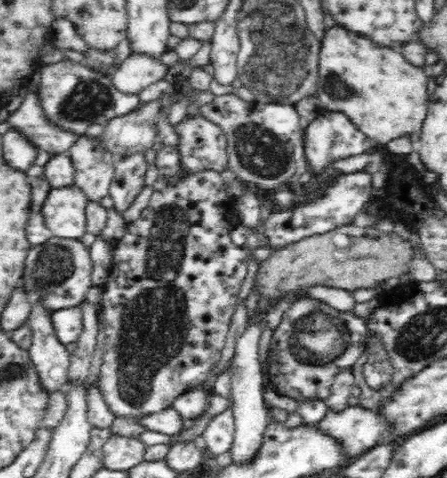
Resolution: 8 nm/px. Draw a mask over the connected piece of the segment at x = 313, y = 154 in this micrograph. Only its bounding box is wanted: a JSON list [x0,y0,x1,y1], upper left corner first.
[300,108,379,178]

